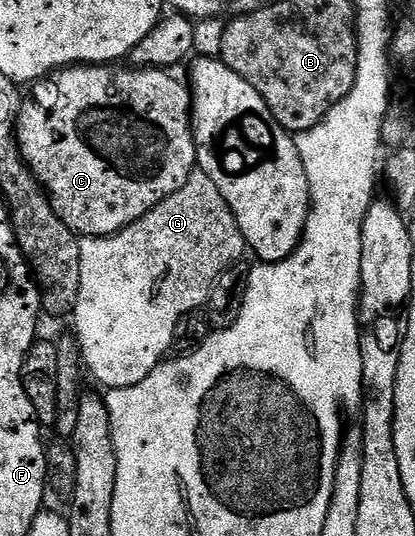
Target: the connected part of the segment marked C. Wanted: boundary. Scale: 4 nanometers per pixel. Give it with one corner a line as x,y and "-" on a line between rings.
111,64
106,65
73,65
65,67
33,84
31,86
32,94
23,98
20,106
20,116
16,127
16,140
20,142
20,154
24,156
24,161
28,164
32,174
36,180
44,187
44,192
48,194
48,199
51,201
56,214
62,219
62,223
66,223
66,227
72,230
73,233
79,235
81,238
86,237
110,237
113,233
122,231
130,223
134,223
138,219
142,219
142,215
146,215
158,203
162,203
162,199
166,199
170,195
174,195
174,191
178,191
185,183
186,179
190,179
190,175
197,168
196,164
196,139
192,132
192,95
187,84
184,85
180,81
175,81
171,76
171,72
162,69
137,69
135,67
127,67
128,69
116,69
120,67
113,67

